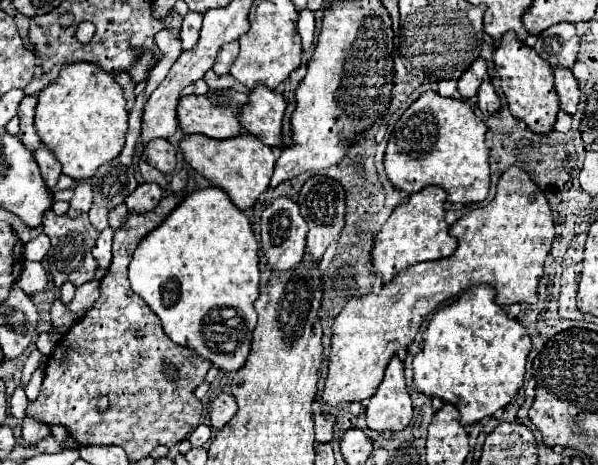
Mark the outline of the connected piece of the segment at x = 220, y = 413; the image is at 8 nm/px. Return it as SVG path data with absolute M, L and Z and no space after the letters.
M218 394L210 406L210 424L212 428L220 430L228 424L228 420L236 414L236 400L232 394Z

